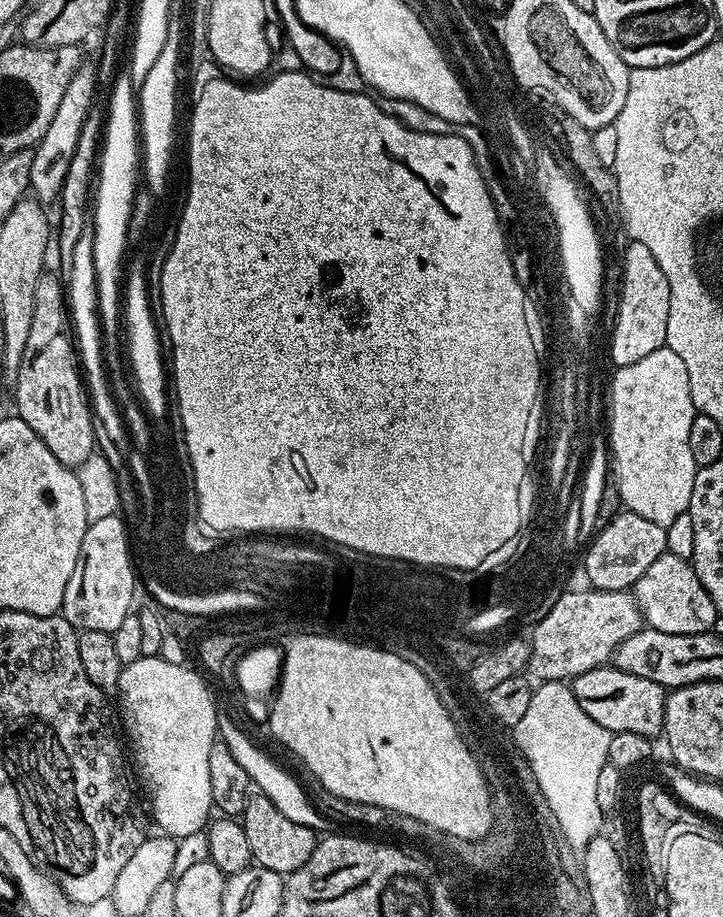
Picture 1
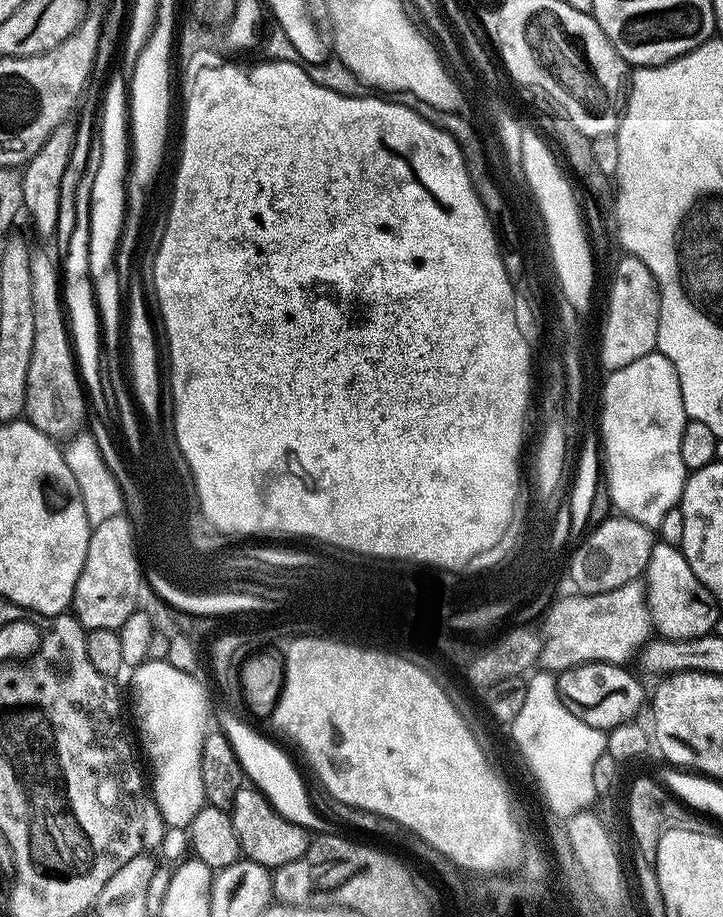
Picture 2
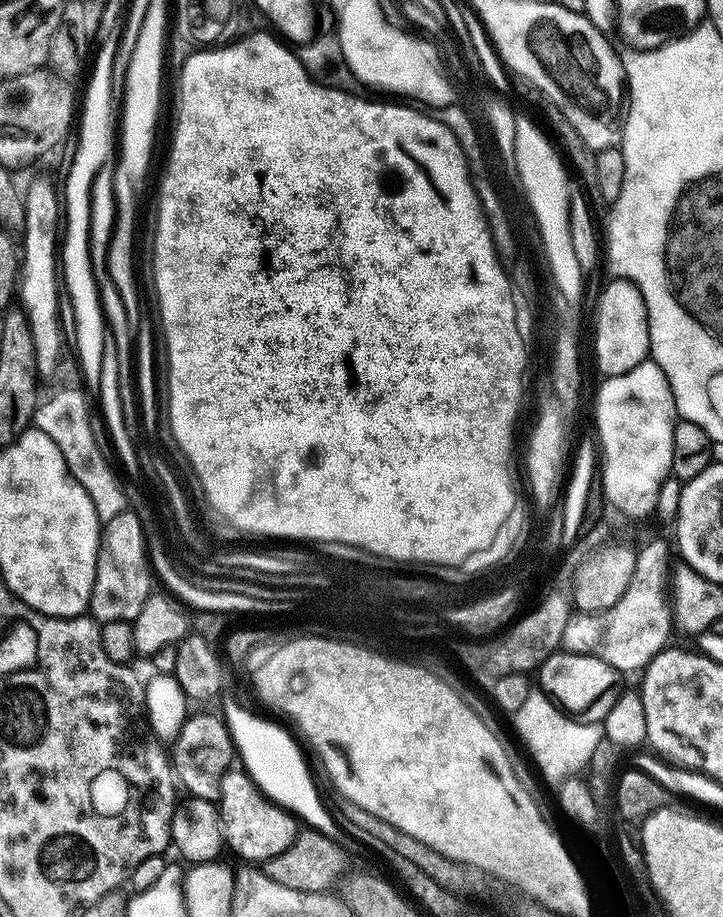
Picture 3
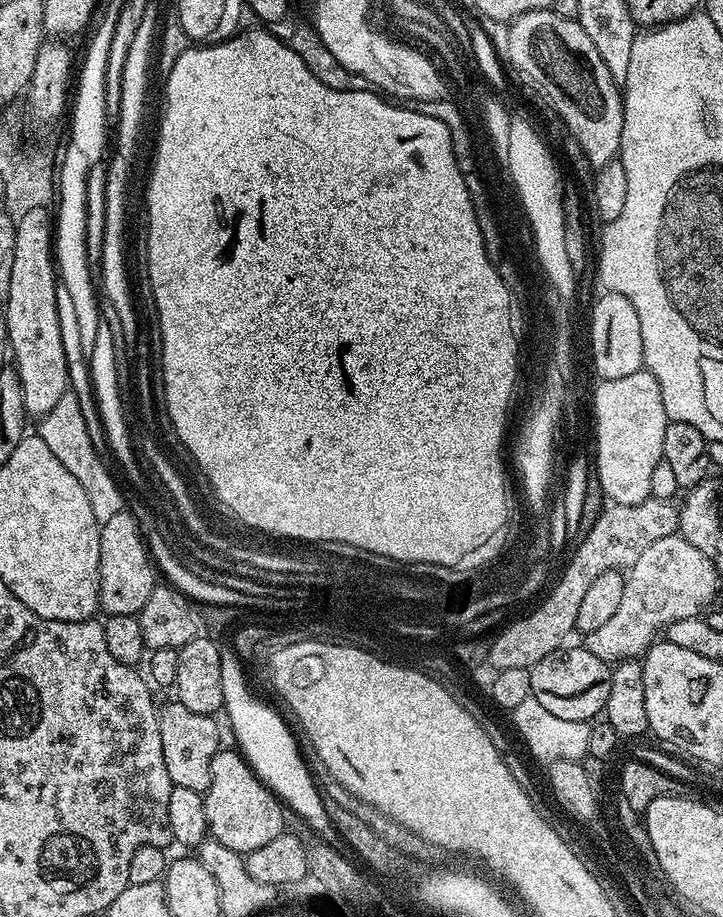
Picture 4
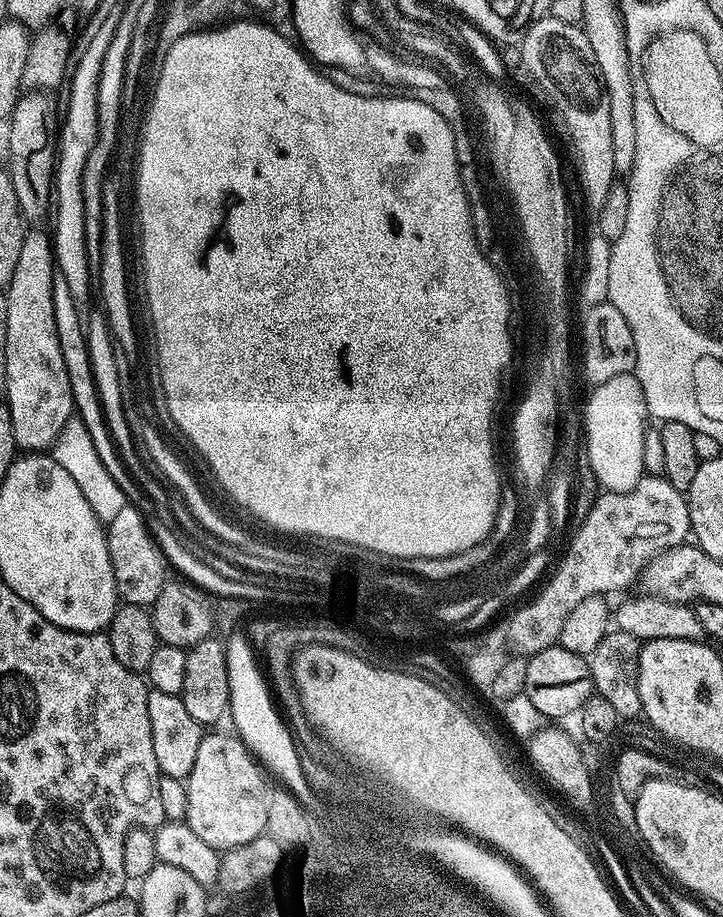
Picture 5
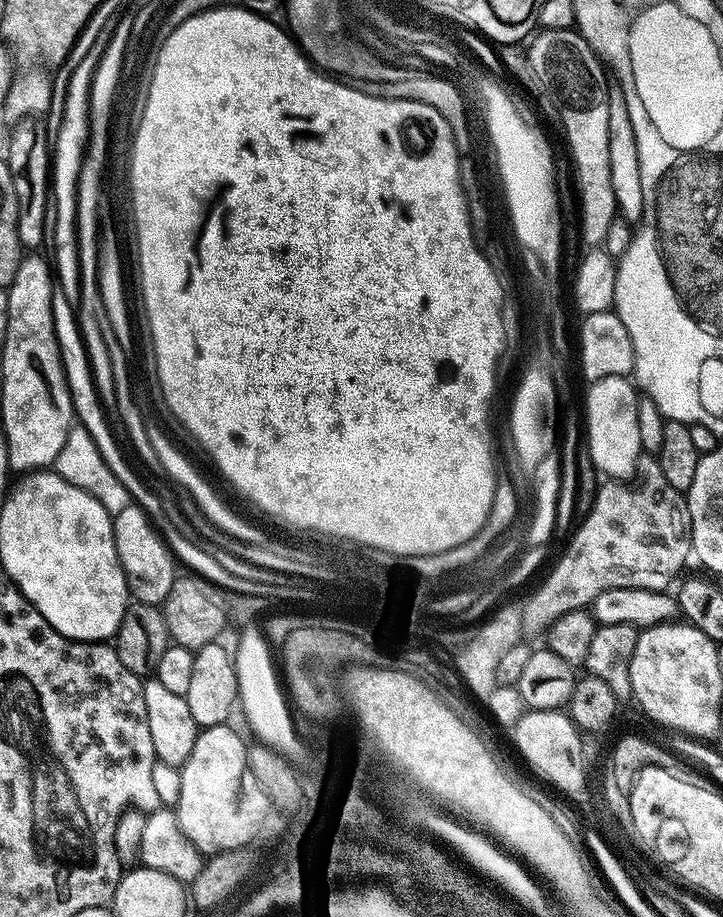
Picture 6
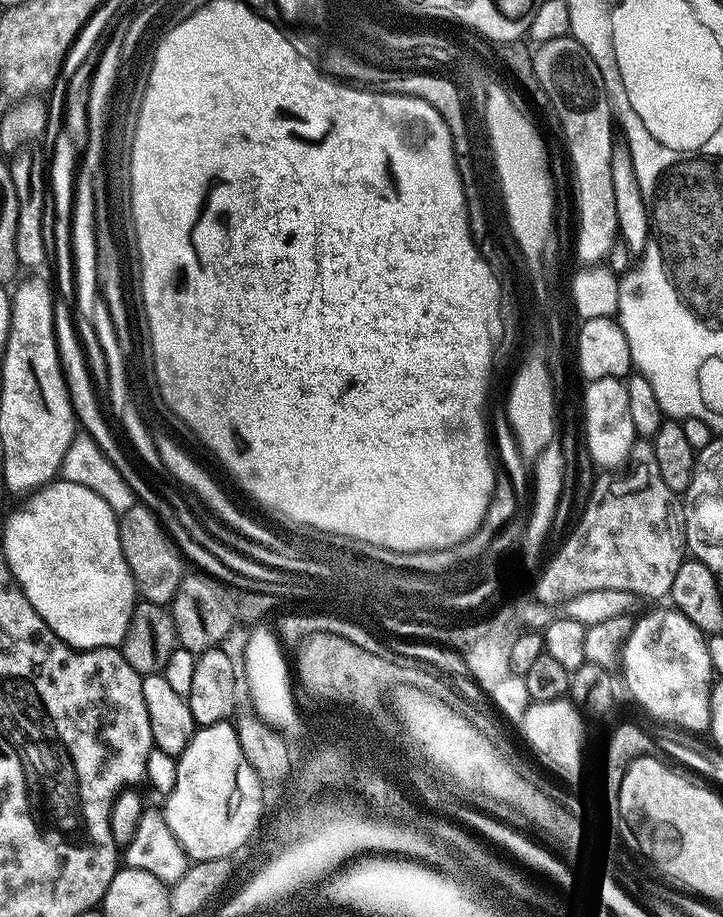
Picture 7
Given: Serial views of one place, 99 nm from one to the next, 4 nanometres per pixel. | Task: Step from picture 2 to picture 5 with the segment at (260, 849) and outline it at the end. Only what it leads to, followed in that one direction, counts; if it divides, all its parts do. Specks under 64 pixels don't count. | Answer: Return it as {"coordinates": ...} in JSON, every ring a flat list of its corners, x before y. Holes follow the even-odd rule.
{"coordinates":[[212,730,198,746,198,759,186,781,186,823,206,846,227,850,246,846,268,831,269,777,247,746,231,731],[265,776,265,777,264,777],[268,779,268,780,267,780]]}

